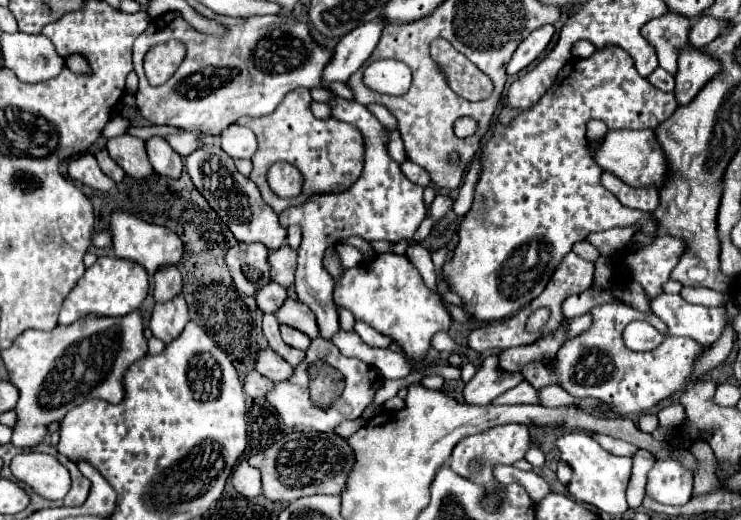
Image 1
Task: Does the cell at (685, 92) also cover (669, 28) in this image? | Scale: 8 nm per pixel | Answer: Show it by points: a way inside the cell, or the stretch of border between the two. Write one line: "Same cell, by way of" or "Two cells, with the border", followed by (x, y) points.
Two cells, with the border (674, 77), (678, 72), (677, 50), (679, 50), (679, 48), (690, 47)

